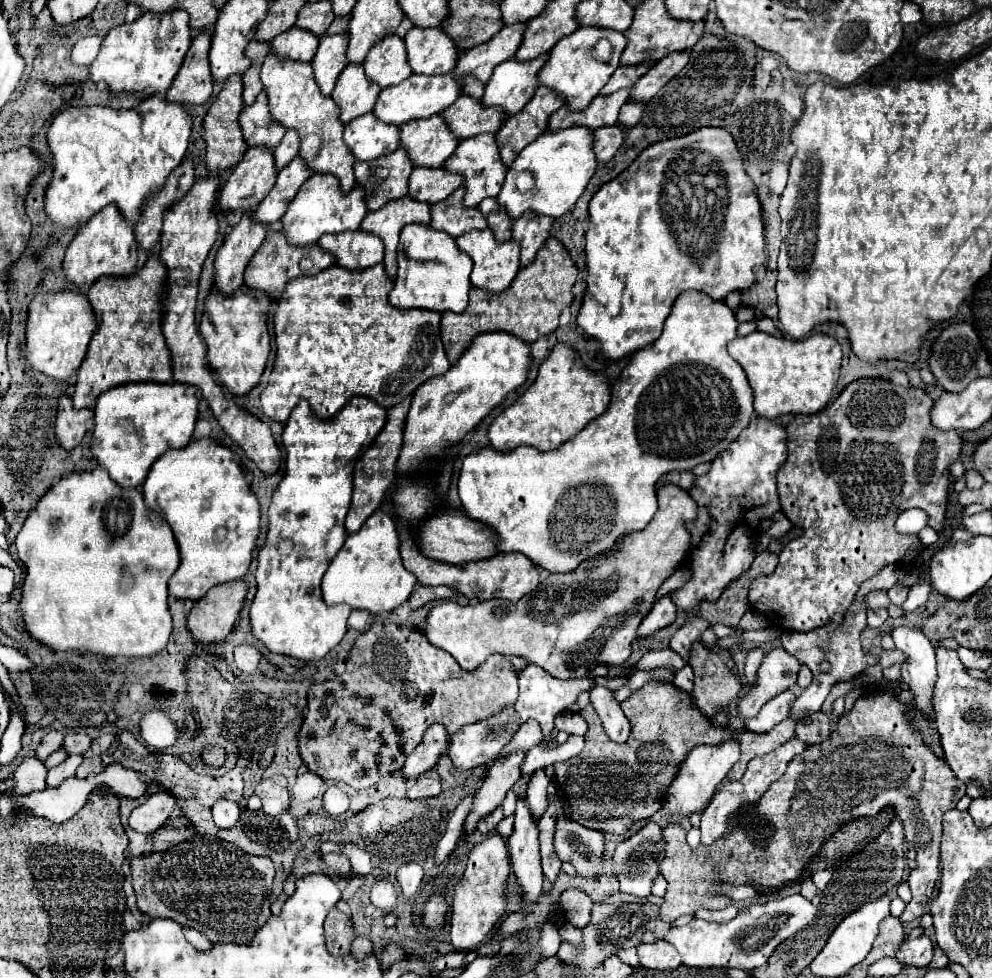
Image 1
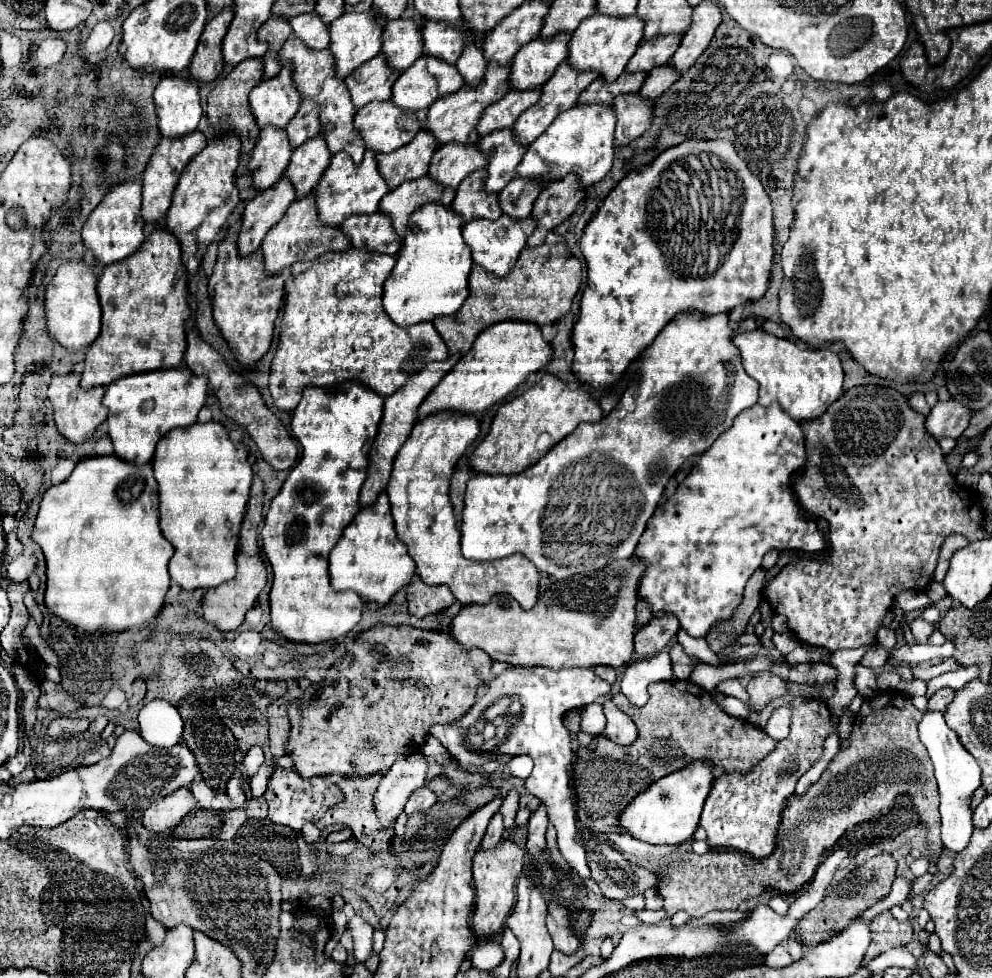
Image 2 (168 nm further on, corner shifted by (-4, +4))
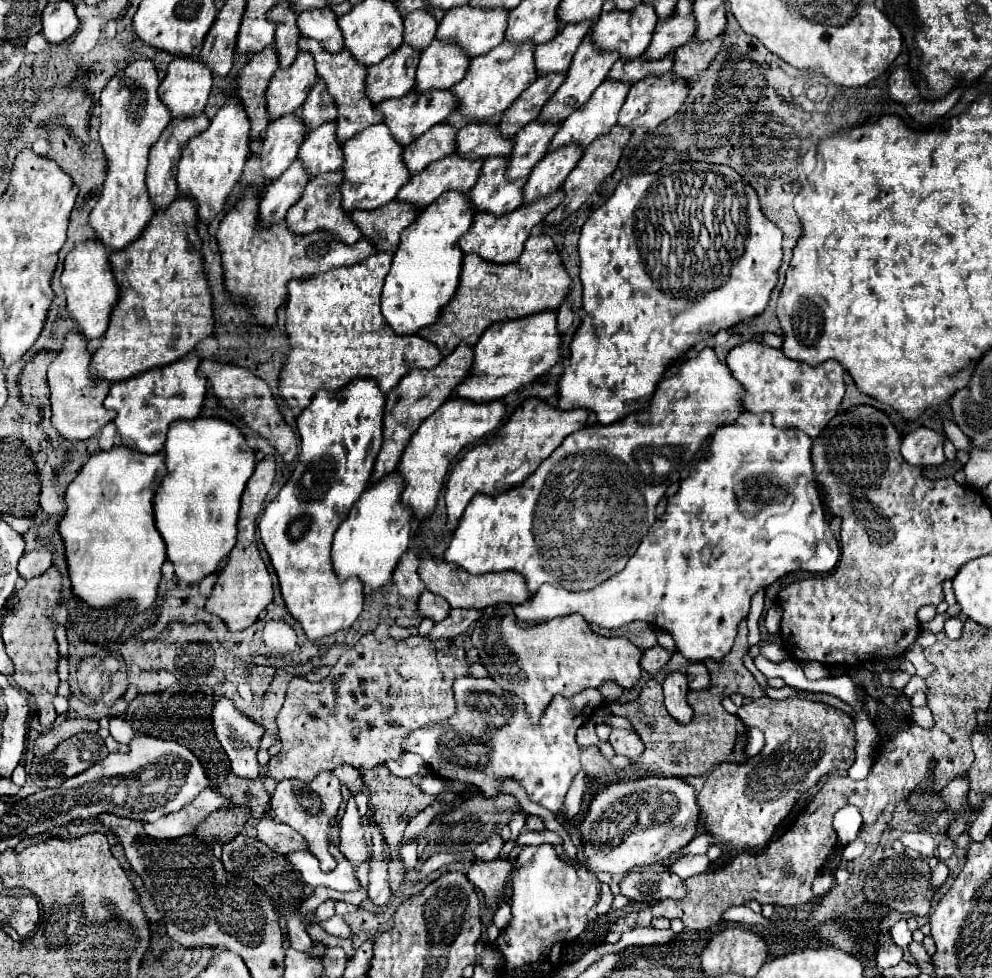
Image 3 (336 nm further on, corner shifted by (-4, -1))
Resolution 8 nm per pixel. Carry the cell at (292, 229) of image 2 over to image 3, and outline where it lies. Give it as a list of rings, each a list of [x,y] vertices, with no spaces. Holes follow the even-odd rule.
[[[329,172],[329,174],[321,174],[321,176],[311,178],[309,184],[305,186],[303,196],[289,208],[289,212],[285,216],[287,228],[293,234],[311,234],[311,232],[319,232],[319,230],[327,230],[327,232],[337,234],[341,242],[351,244],[353,234],[355,234],[355,226],[349,220],[349,214],[345,214],[341,210],[339,186],[341,186],[341,172]]]

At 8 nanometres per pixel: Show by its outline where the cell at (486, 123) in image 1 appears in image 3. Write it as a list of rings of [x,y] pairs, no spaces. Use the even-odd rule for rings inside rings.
[[[545,74],[539,76],[525,92],[521,92],[521,96],[503,112],[501,122],[497,124],[499,134],[505,138],[515,136],[515,132],[519,128],[523,128],[525,124],[537,120],[543,104],[553,96],[553,92],[561,86],[561,82],[565,80],[565,74]]]

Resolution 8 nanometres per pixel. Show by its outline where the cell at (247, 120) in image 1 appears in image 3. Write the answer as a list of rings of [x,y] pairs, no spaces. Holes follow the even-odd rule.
[[[299,52],[295,62],[287,70],[279,68],[269,82],[269,88],[265,92],[269,120],[273,122],[281,116],[295,114],[303,106],[315,82],[317,74],[313,56],[309,56],[307,52]]]

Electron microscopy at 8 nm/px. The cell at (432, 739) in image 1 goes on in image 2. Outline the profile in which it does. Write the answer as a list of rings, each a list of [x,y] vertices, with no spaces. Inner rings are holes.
[[[413,753],[401,755],[401,759],[397,759],[397,763],[383,775],[373,797],[375,815],[381,821],[383,831],[397,821],[409,797],[425,785],[425,773],[427,757],[423,753]]]

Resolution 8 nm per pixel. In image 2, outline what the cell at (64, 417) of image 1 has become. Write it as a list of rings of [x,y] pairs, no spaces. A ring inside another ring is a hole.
[[[77,373],[59,375],[59,377],[53,377],[53,381],[49,383],[49,389],[47,389],[47,397],[53,405],[55,425],[57,425],[59,433],[65,439],[69,439],[71,443],[87,441],[95,433],[95,429],[107,419],[107,407],[101,403],[105,389],[103,387],[93,387],[89,391],[83,391],[79,387],[79,379],[81,377]]]

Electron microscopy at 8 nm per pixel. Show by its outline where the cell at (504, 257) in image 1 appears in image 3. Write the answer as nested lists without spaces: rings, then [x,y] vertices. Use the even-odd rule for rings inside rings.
[[[557,190],[553,192],[551,196],[545,196],[533,204],[527,204],[527,206],[521,206],[505,216],[493,216],[493,214],[487,214],[487,212],[477,212],[475,218],[473,218],[473,224],[469,228],[469,232],[461,238],[459,242],[459,248],[463,250],[463,254],[477,254],[481,256],[483,260],[489,260],[493,264],[509,264],[509,262],[515,262],[521,252],[523,252],[523,244],[525,240],[531,236],[531,228],[541,224],[543,218],[553,210],[557,208],[557,204],[561,202],[563,198],[563,192]]]

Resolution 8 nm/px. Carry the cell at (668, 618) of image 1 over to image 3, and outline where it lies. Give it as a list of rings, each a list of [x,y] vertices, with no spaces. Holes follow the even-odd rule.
[[[653,646],[653,648],[647,648],[643,650],[643,656],[641,656],[641,668],[651,672],[651,674],[657,674],[657,670],[671,658],[671,652],[665,650],[663,646]]]

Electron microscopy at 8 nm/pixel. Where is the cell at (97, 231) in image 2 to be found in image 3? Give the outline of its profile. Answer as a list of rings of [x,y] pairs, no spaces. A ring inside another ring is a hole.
[[[137,60],[115,74],[101,92],[99,142],[107,158],[107,178],[99,202],[89,214],[89,226],[109,252],[119,252],[133,244],[153,218],[153,206],[145,186],[149,148],[171,122],[169,110],[157,96],[159,78],[151,60]]]

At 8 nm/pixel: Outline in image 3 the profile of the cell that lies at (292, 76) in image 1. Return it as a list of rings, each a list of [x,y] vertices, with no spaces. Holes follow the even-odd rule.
[[[305,36],[299,38],[297,46],[301,52],[311,52],[315,56],[317,76],[327,84],[327,90],[335,100],[335,106],[337,106],[337,142],[339,144],[345,144],[357,132],[363,132],[365,128],[369,128],[377,122],[383,122],[383,116],[373,108],[373,102],[363,94],[365,66],[357,64],[357,60],[353,60],[353,56],[347,50],[341,50],[337,54],[329,54],[315,40],[305,38]]]

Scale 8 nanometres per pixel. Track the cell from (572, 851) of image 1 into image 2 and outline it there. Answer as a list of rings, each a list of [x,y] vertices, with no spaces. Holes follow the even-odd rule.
[[[593,843],[587,845],[585,851],[593,881],[601,887],[607,899],[619,901],[631,895],[641,895],[657,885],[657,875],[653,871],[625,861],[625,857],[609,843]]]

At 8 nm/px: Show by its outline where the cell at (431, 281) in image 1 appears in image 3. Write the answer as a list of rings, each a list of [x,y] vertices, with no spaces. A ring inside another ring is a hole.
[[[445,192],[421,210],[415,222],[401,234],[381,294],[381,312],[397,334],[415,334],[433,324],[441,316],[441,308],[445,308],[457,292],[463,266],[459,240],[469,230],[473,214],[467,194]]]

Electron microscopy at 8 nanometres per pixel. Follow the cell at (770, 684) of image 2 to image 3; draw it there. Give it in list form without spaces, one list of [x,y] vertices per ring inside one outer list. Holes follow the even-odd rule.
[[[763,696],[743,704],[737,716],[743,724],[755,726],[765,734],[765,748],[747,764],[719,764],[709,772],[697,804],[705,820],[705,834],[721,840],[721,852],[759,852],[767,848],[777,826],[803,792],[815,786],[821,776],[851,768],[855,760],[855,730],[851,716],[843,710],[803,698],[773,700]]]

